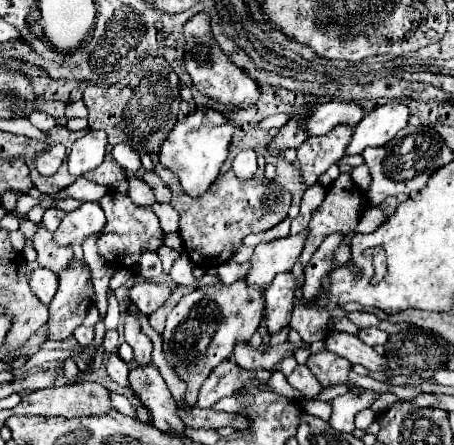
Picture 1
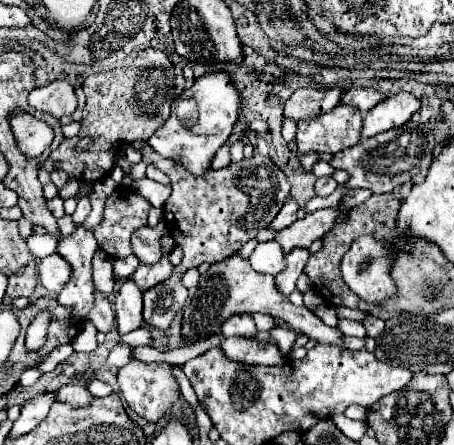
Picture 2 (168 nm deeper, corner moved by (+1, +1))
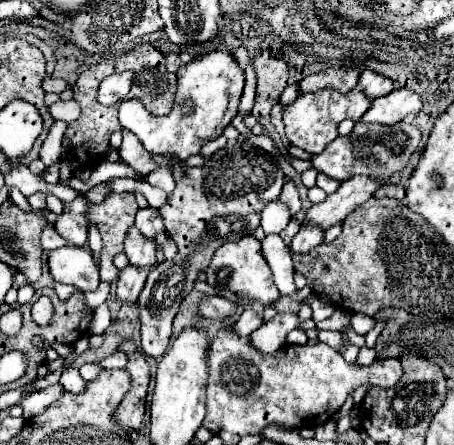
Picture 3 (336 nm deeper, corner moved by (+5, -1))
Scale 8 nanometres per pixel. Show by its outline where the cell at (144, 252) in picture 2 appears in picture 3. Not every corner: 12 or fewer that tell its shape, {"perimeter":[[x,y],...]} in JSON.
{"perimeter":[[154,207],[138,209],[136,227],[150,239],[164,231]]}

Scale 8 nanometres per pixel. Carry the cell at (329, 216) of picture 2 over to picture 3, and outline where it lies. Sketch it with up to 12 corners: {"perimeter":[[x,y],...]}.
{"perimeter":[[356,175],[326,201],[312,205],[308,223],[330,229],[380,189],[380,179]]}

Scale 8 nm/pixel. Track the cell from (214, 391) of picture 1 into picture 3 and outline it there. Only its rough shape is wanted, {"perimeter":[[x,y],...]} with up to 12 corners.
{"perimeter":[[278,313],[250,335],[260,353],[276,353],[300,325],[296,313]]}

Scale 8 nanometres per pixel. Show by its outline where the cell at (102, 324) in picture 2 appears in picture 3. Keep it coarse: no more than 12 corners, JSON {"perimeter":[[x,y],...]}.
{"perimeter":[[60,247],[48,253],[54,281],[80,291],[100,283],[90,247]]}

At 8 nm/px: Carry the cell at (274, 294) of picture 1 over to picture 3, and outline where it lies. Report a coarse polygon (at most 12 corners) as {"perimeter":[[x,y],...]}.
{"perimeter":[[300,227],[292,253],[308,253],[324,241],[320,227]]}

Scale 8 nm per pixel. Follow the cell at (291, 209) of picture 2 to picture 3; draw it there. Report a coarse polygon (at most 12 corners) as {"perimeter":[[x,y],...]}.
{"perimeter":[[286,177],[280,201],[292,209],[300,211],[298,189],[290,177]]}

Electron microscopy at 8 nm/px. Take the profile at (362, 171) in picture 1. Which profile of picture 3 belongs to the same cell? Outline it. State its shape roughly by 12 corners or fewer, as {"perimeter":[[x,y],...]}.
{"perimeter":[[318,173],[316,185],[326,193],[334,193],[340,181]]}

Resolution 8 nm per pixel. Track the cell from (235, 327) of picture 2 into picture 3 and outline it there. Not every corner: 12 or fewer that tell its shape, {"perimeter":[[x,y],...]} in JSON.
{"perimeter":[[206,297],[198,313],[224,321],[236,311],[236,303],[224,297]]}

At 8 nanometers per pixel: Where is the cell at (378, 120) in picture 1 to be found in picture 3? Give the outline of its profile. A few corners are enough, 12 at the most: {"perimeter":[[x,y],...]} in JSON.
{"perimeter":[[410,89],[376,97],[364,123],[392,125],[422,109]]}

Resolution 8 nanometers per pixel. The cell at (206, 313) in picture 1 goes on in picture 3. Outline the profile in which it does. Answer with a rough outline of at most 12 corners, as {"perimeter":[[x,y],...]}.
{"perimeter":[[254,235],[224,243],[206,283],[246,301],[280,295]]}

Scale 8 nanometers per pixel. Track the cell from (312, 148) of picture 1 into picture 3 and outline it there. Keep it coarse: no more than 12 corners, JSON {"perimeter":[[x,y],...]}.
{"perimeter":[[320,89],[284,109],[286,137],[318,155],[344,119],[360,121],[370,99]]}

